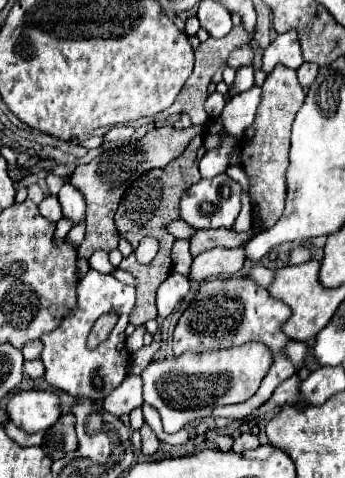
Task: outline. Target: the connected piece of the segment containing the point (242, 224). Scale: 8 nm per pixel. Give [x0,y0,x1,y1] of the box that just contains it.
[232,191,253,233]

